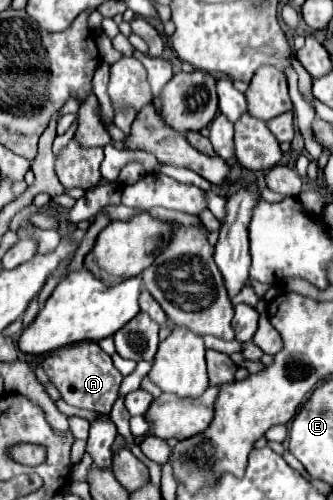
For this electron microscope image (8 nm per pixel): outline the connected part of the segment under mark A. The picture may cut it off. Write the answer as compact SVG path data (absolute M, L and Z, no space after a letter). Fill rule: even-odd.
M82 342L66 346L62 350L54 350L44 358L42 368L66 404L100 414L110 414L112 404L118 398L122 374L114 368L112 358L96 342Z

